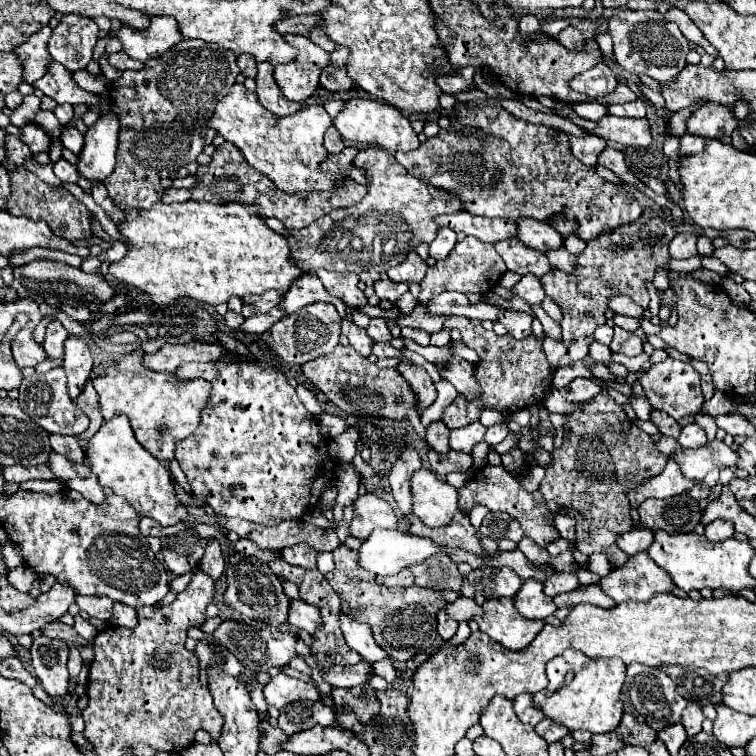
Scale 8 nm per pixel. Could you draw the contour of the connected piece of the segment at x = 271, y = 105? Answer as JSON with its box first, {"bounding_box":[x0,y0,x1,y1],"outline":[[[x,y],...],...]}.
{"bounding_box":[255,62,301,116],"outline":[[[269,62],[257,66],[255,82],[257,82],[257,98],[259,98],[261,106],[265,110],[269,110],[271,114],[289,116],[289,114],[295,114],[301,108],[301,104],[287,100],[281,94],[281,90],[277,90],[277,86],[273,82],[273,66]]]}

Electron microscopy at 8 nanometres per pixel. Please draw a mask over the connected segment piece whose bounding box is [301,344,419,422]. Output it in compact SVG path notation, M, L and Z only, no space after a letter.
M337 344L333 352L303 364L301 370L335 406L351 416L381 416L401 422L409 410L419 410L417 394L395 368L377 368L353 346Z

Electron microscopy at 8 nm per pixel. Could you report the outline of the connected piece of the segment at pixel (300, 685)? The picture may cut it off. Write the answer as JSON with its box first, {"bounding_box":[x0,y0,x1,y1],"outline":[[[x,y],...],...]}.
{"bounding_box":[263,674,319,708],"outline":[[[287,674],[273,676],[265,684],[263,694],[265,694],[267,704],[271,704],[275,708],[283,708],[285,704],[301,700],[301,698],[307,698],[307,700],[313,700],[313,702],[319,700],[319,692],[317,692],[317,688],[313,684],[295,680],[291,676],[287,676]]]}

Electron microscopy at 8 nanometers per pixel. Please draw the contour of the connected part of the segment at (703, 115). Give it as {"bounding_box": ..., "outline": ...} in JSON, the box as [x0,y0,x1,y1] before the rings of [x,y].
{"bounding_box":[687,104,735,140],"outline":[[[705,104],[691,112],[687,118],[687,130],[693,136],[719,140],[721,136],[731,136],[735,130],[735,118],[727,106]]]}

